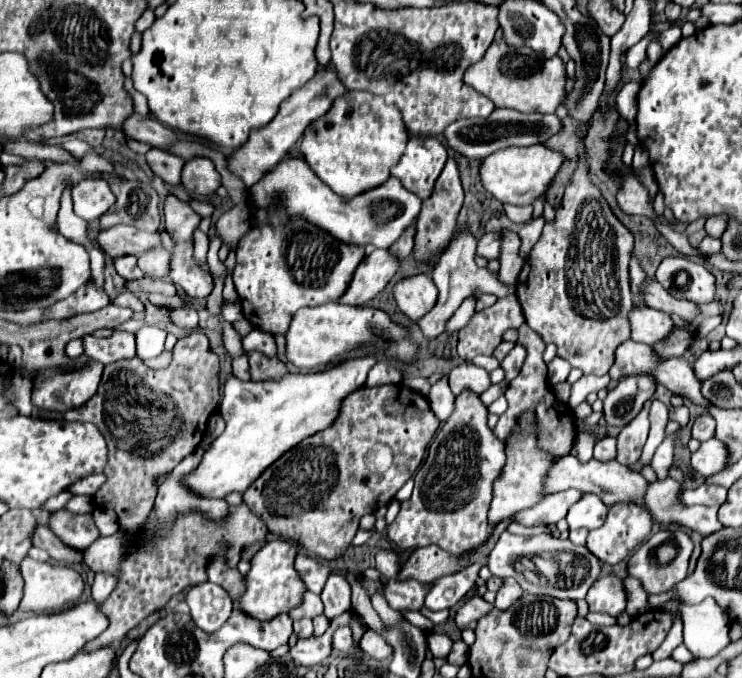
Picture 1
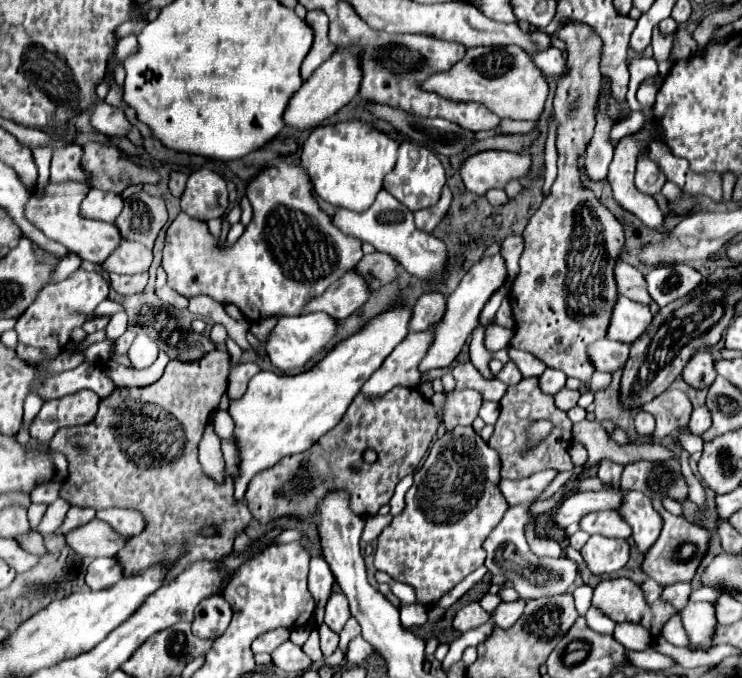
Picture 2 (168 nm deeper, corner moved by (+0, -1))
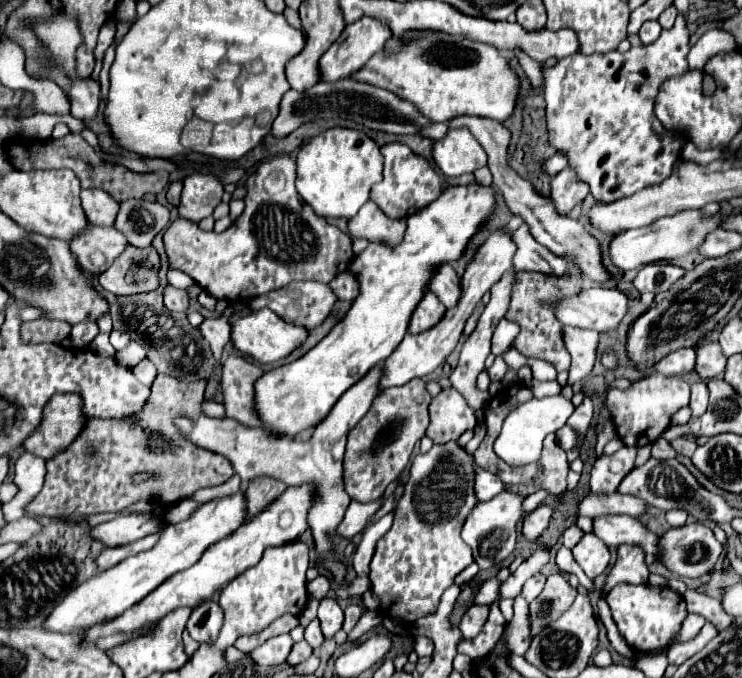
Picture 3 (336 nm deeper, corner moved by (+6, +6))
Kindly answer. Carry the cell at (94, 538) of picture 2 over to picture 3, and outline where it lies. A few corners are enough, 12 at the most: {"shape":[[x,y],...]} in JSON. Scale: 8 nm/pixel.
{"shape":[[148,514],[120,516],[94,526],[94,540],[124,546],[160,526]]}

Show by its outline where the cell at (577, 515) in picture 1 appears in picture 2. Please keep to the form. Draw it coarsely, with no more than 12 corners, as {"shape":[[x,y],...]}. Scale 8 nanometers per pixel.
{"shape":[[618,511],[586,515],[580,529],[588,535],[628,539],[630,525]]}

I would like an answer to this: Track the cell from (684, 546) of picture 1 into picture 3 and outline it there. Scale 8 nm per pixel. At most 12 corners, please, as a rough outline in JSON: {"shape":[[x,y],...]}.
{"shape":[[712,528],[662,536],[662,564],[682,578],[710,572],[722,552]]}

